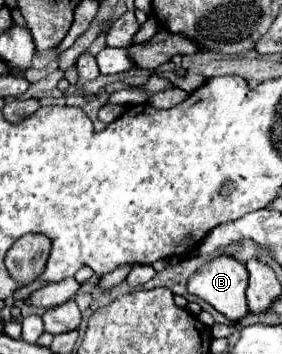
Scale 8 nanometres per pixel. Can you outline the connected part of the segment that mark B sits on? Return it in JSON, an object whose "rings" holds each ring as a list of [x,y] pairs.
{"rings":[[[217,256],[203,264],[189,280],[189,294],[203,298],[209,302],[217,312],[221,312],[229,322],[241,322],[247,316],[247,300],[245,300],[245,288],[247,288],[247,272],[241,262],[229,256]]]}

